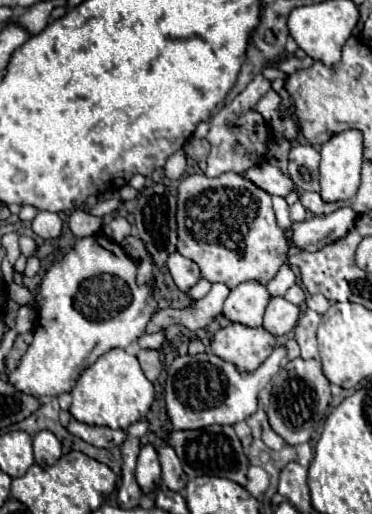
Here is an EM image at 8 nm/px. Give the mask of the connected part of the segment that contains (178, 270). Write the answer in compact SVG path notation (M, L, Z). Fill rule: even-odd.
M171 253L171 257L167 259L167 267L169 267L169 273L175 281L175 285L181 289L181 291L187 291L189 287L193 287L201 277L199 277L199 267L183 257L181 253Z

